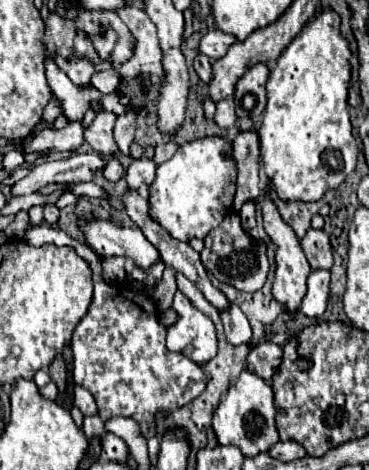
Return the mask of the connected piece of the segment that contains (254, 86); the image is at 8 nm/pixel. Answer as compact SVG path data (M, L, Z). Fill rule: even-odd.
M255 64L243 78L239 78L235 86L235 112L239 118L251 118L253 122L261 122L265 106L267 106L267 84L269 68L265 64Z

